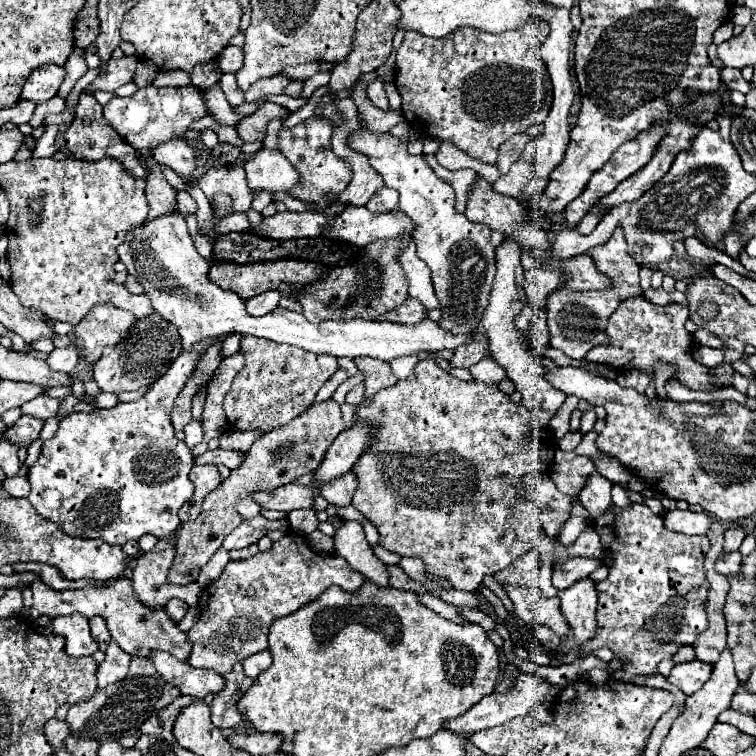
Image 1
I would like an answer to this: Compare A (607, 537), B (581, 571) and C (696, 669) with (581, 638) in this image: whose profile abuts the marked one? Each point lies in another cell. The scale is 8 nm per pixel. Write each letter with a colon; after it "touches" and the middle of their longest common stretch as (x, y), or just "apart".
A: touches (594, 615)
B: touches (573, 583)
C: apart

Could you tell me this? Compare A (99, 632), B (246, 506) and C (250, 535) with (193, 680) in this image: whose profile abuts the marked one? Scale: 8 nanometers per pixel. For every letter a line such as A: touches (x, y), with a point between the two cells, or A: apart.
A: apart
B: apart
C: apart

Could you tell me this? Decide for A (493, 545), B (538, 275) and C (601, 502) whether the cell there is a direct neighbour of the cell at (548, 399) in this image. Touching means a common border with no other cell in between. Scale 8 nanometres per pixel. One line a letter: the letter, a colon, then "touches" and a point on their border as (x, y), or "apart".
A: touches (533, 411)
B: touches (523, 287)
C: apart

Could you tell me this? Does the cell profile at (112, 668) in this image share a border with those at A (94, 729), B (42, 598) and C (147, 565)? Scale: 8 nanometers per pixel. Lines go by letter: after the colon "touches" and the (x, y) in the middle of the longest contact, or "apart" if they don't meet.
A: touches (121, 679)
B: touches (120, 647)
C: apart

